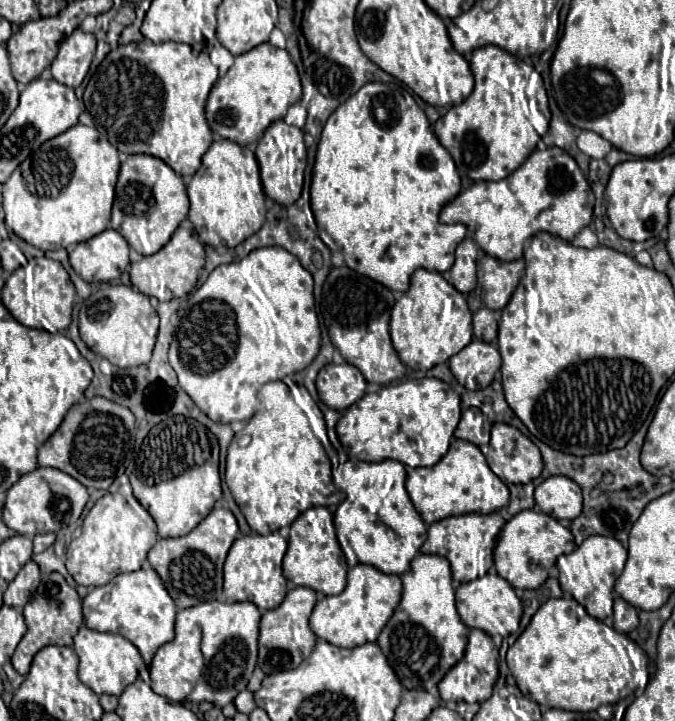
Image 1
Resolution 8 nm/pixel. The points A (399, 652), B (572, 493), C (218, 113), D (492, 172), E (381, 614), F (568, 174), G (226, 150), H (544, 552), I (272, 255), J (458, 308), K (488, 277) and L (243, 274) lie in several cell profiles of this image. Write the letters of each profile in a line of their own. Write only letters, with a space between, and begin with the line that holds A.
A
B
C
D
E
F
G
H
I L
J
K

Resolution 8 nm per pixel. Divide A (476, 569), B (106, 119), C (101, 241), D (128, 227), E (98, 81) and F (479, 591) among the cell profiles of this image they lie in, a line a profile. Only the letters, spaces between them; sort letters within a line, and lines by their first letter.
A
B E
C
D
F

